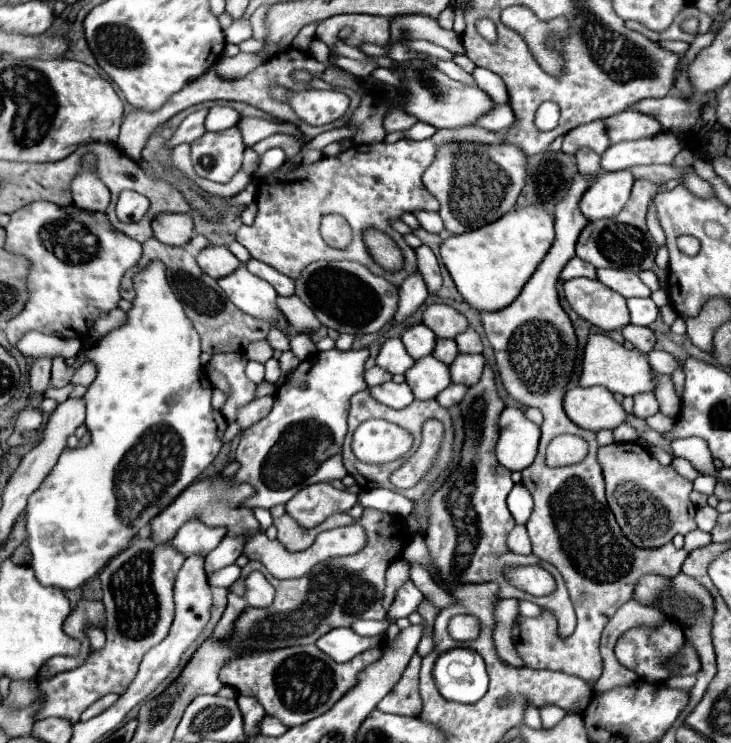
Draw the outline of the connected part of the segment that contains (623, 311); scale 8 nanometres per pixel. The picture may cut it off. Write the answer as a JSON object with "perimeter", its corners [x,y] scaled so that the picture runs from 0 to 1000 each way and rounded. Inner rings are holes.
{"perimeter":[[[782,374],[772,380],[772,396],[791,425],[821,444],[851,444],[862,433],[856,401],[821,377]]]}

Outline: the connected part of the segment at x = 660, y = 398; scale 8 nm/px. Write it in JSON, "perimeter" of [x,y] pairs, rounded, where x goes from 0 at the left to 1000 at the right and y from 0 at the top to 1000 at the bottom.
{"perimeter":[[[897,506],[897,538],[903,546],[903,555],[922,564],[929,559],[932,550],[932,540],[925,528],[922,528],[922,517],[919,509],[914,506]]]}

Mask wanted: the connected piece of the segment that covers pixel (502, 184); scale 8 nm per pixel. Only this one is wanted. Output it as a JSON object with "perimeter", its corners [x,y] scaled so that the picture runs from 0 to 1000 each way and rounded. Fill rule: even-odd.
{"perimeter":[[[654,194],[607,197],[580,234],[583,256],[602,272],[602,293],[618,315],[635,315],[695,288],[720,245],[720,207],[703,194],[662,199]]]}

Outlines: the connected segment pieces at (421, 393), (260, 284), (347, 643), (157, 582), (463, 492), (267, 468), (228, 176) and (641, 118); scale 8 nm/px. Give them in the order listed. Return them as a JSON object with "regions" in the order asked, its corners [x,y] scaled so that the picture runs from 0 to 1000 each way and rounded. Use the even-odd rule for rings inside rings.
{"regions":[[[[583,479],[555,501],[555,514],[564,522],[569,538],[591,538],[618,517],[618,509],[610,490],[594,479]]],[[[334,355],[323,366],[301,374],[298,385],[306,390],[312,404],[331,420],[356,431],[367,431],[367,436],[378,436],[383,444],[391,447],[391,433],[378,415],[378,390],[367,380],[345,371],[339,361],[334,361]]],[[[460,845],[449,853],[443,853],[432,864],[432,869],[443,880],[457,886],[460,891],[476,891],[484,883],[490,883],[492,878],[498,878],[503,872],[512,872],[512,869],[520,869],[520,861],[523,861],[523,856],[498,859],[498,856],[490,856],[482,845]]],[[[186,721],[181,732],[156,748],[137,770],[145,816],[145,869],[137,878],[126,878],[123,886],[104,902],[85,904],[68,915],[52,915],[63,942],[49,969],[79,964],[98,972],[109,969],[109,961],[137,942],[140,937],[159,931],[170,934],[189,907],[194,883],[213,867],[219,867],[238,834],[238,781],[252,759],[233,732],[211,732],[205,721]]],[[[668,490],[662,495],[657,517],[640,522],[640,530],[632,538],[629,549],[632,549],[635,568],[637,568],[637,592],[635,592],[635,603],[632,603],[632,622],[618,635],[613,649],[591,668],[588,700],[585,700],[585,711],[583,711],[583,732],[594,751],[599,775],[610,783],[621,781],[621,786],[643,786],[643,783],[654,786],[662,781],[679,783],[684,789],[684,802],[725,808],[725,810],[752,821],[763,834],[763,853],[780,856],[788,845],[785,816],[780,810],[780,802],[777,802],[777,794],[766,770],[755,759],[741,762],[761,781],[761,794],[750,802],[736,805],[722,797],[714,797],[706,789],[700,789],[689,775],[692,764],[739,759],[739,754],[733,748],[709,748],[703,743],[695,743],[695,738],[689,738],[695,713],[703,711],[703,697],[692,681],[692,668],[698,665],[703,649],[698,643],[698,633],[684,627],[676,614],[676,598],[679,598],[679,587],[681,587],[681,563],[684,563],[684,555],[689,552],[689,541],[681,533],[681,525],[676,517],[676,503]]],[[[454,468],[449,474],[432,474],[427,482],[416,485],[408,493],[408,498],[399,503],[397,514],[378,528],[372,555],[331,581],[331,590],[323,606],[323,619],[331,627],[320,638],[320,646],[339,649],[350,657],[350,668],[339,670],[334,676],[337,681],[372,684],[378,678],[391,678],[402,665],[408,665],[413,657],[424,651],[468,646],[476,638],[468,624],[468,598],[476,579],[476,571],[473,571],[476,544],[482,530],[501,522],[498,490],[503,482],[506,482],[503,468],[473,471],[473,474]]],[[[326,172],[306,178],[282,178],[263,191],[263,223],[274,240],[290,245],[315,245],[331,223],[331,180]]],[[[854,148],[848,153],[826,159],[824,164],[826,164],[829,180],[837,191],[897,183],[906,172],[897,159],[892,159],[886,153],[878,153],[873,148]]]]}

